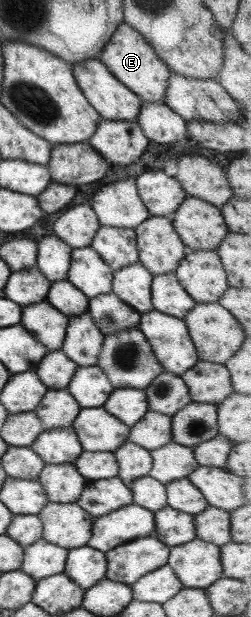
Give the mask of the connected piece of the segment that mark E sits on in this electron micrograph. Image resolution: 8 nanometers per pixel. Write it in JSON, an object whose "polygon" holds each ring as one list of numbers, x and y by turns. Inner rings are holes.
{"polygon":[[121,22,108,42,102,48,98,60,121,83,140,100,161,104,171,73,168,67,155,55,149,44,134,29]]}

